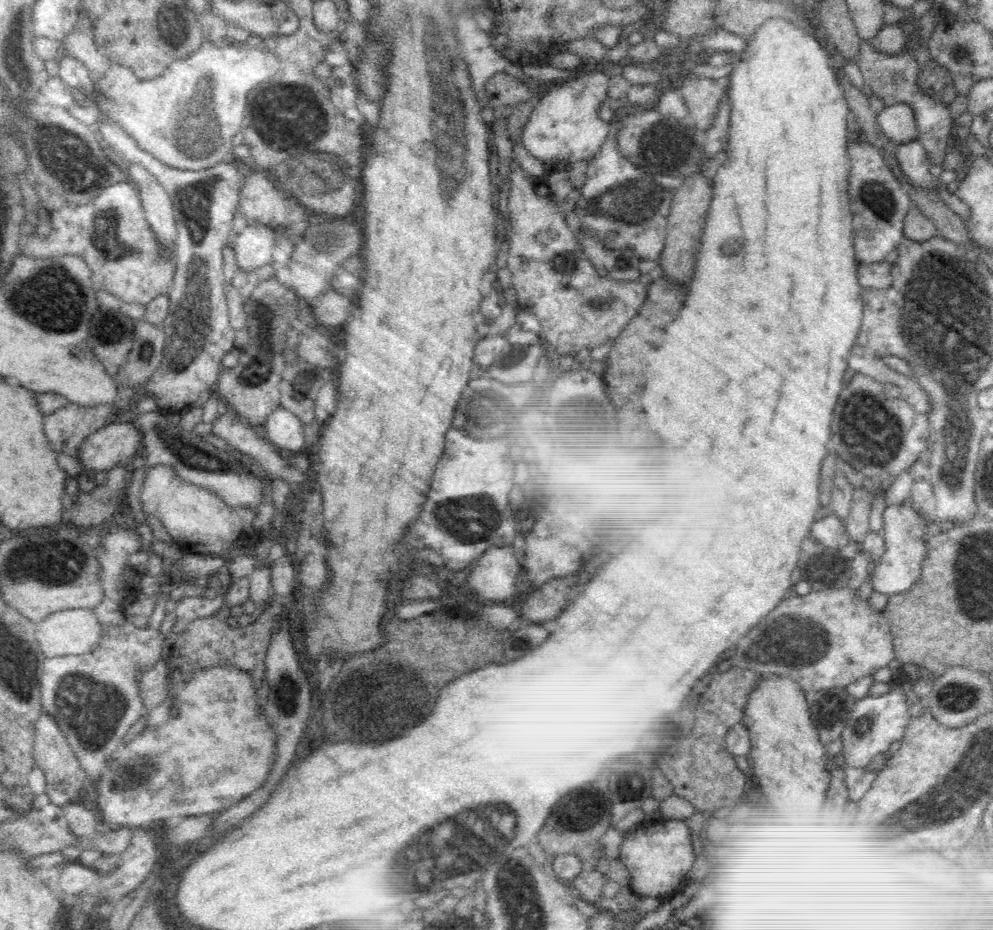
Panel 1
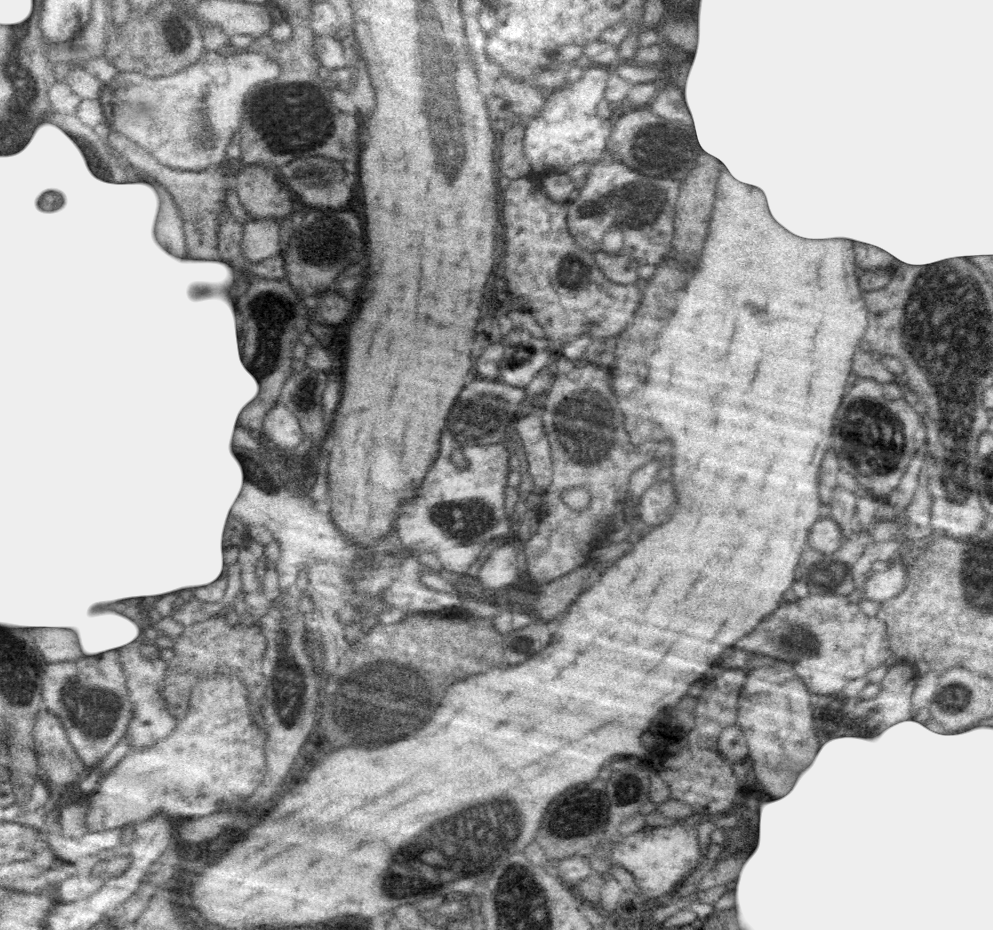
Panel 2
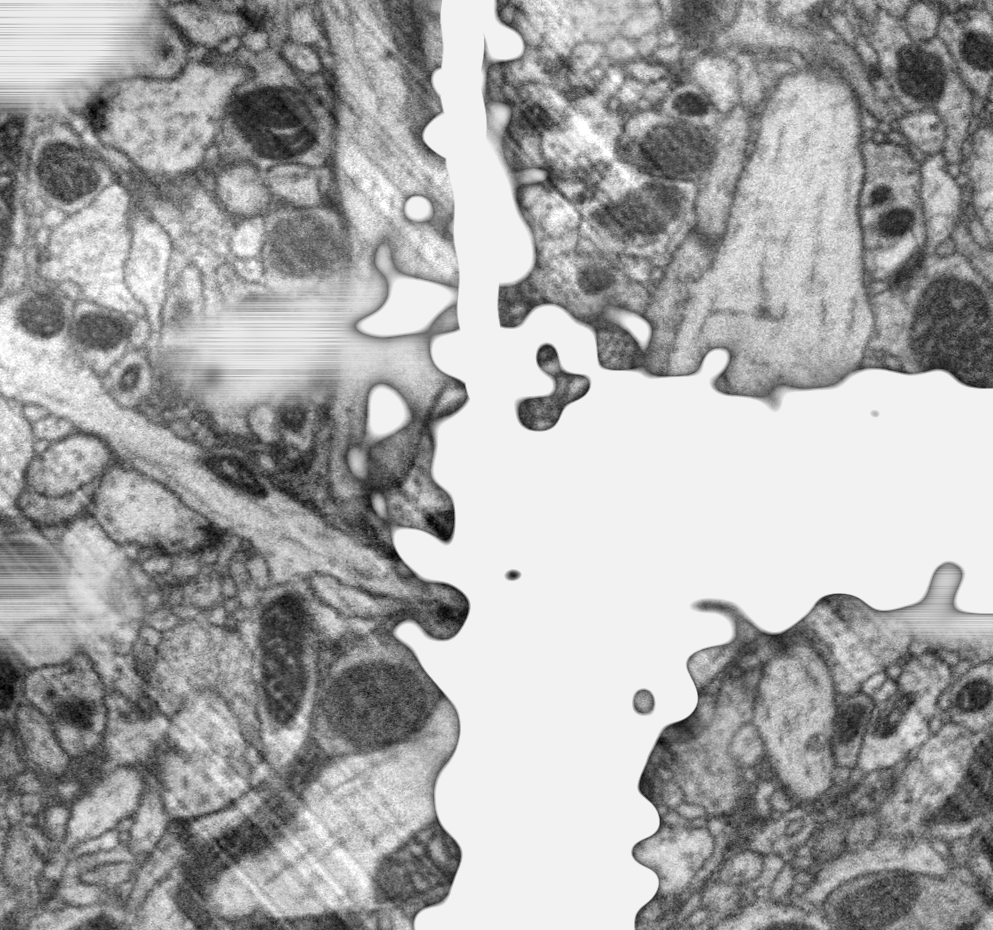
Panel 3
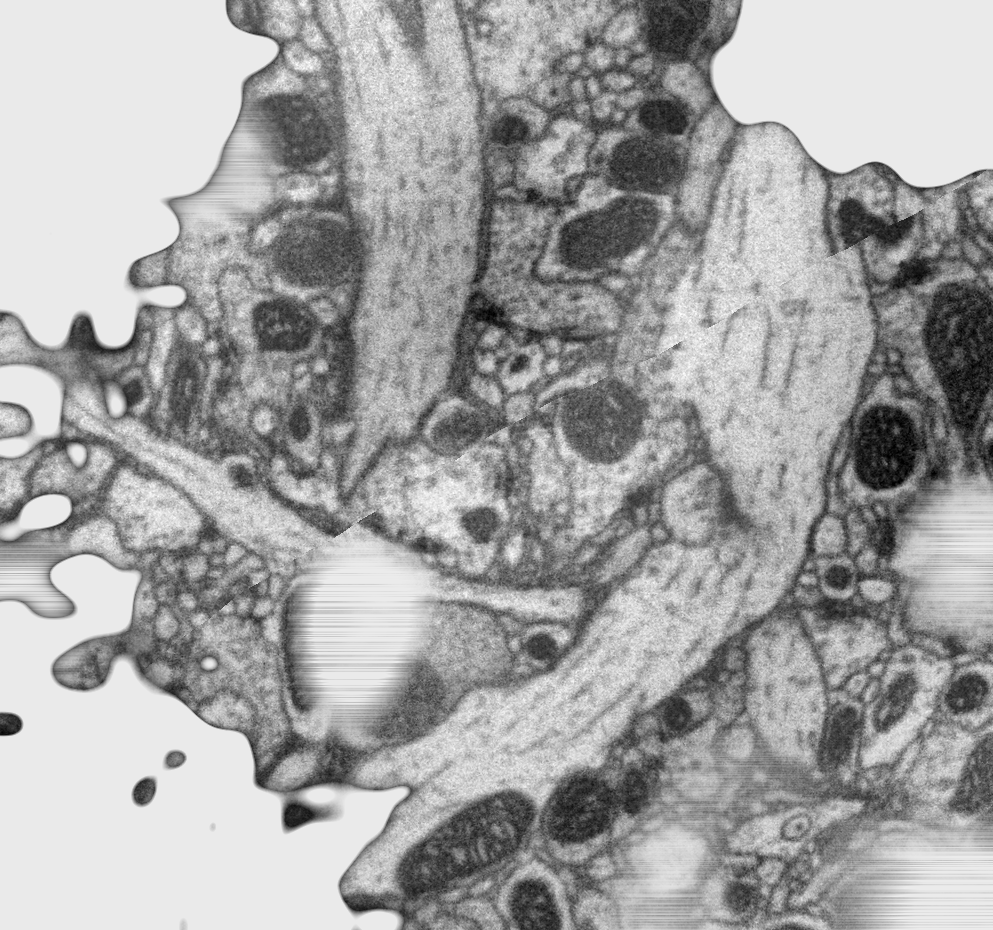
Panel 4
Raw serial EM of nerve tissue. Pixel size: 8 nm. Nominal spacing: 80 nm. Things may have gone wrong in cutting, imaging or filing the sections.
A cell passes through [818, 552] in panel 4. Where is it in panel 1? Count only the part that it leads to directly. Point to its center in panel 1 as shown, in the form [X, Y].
[830, 531]

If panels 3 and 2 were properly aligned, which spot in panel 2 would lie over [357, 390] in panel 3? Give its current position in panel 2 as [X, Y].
[373, 388]

